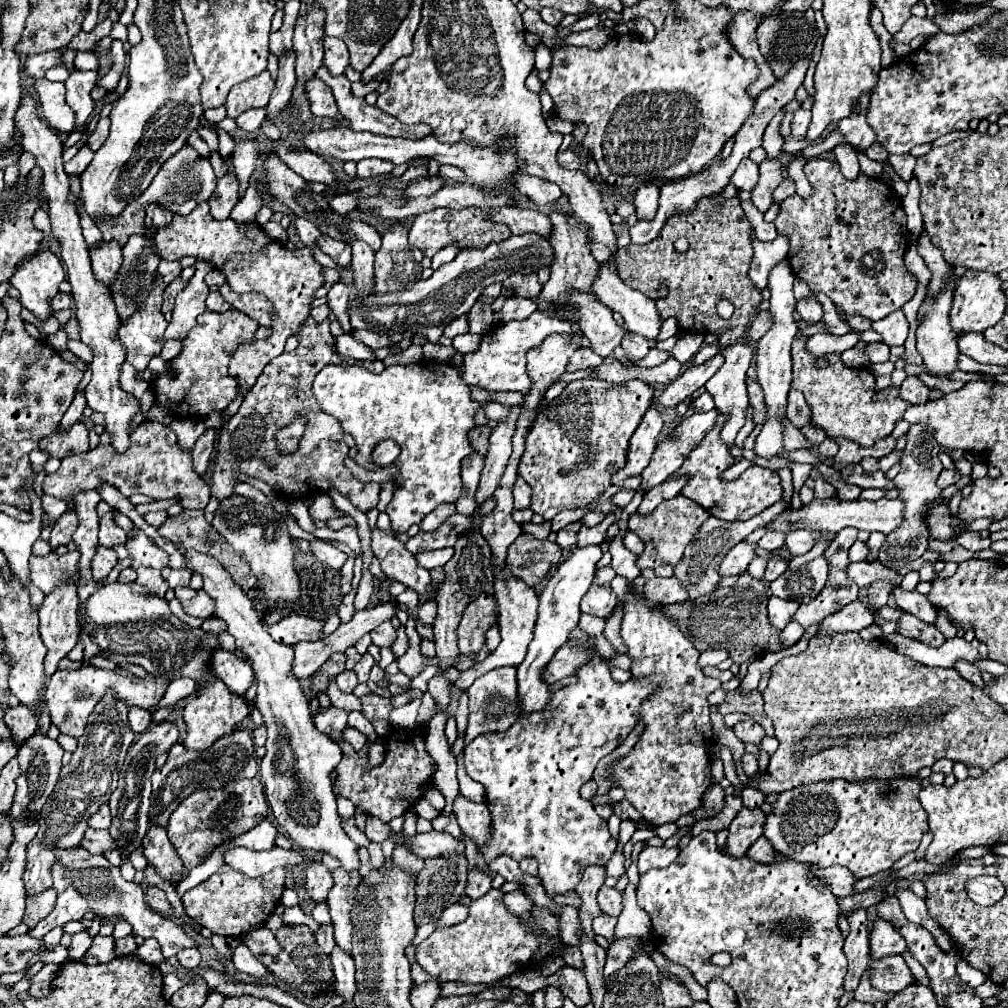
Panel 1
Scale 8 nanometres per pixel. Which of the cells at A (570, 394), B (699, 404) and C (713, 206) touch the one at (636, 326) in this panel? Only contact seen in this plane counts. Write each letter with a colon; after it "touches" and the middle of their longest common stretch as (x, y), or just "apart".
A: apart
B: apart
C: touches (639, 291)

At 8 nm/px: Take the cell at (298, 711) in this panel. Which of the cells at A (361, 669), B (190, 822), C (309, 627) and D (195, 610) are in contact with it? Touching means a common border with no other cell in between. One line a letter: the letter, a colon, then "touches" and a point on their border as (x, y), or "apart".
A: apart
B: touches (264, 794)
C: touches (275, 639)
D: touches (212, 599)

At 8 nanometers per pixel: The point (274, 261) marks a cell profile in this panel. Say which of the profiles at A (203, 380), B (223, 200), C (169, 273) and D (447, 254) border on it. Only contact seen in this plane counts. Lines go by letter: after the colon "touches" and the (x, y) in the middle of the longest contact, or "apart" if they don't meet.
A: touches (228, 363)
B: touches (212, 215)
C: touches (169, 260)
D: apart

